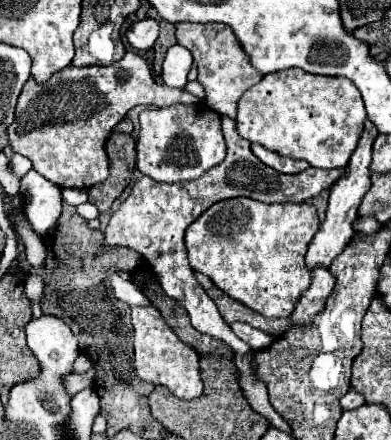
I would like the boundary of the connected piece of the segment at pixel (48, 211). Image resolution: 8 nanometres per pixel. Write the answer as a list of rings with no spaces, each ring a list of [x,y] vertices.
[[[30,169],[20,179],[20,195],[26,199],[26,215],[34,231],[44,237],[56,225],[62,211],[60,187]]]

